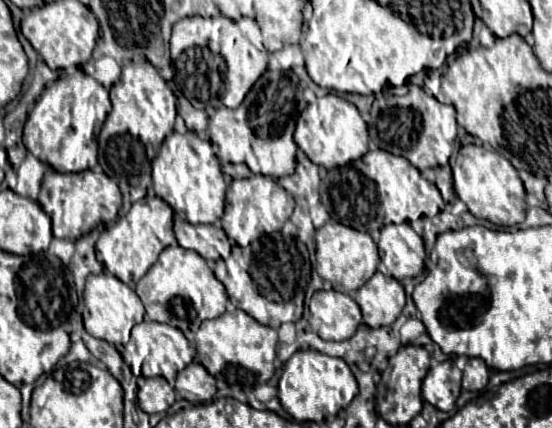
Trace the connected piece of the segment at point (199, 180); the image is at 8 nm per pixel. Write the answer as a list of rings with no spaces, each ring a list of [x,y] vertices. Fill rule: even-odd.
[[[172,133],[168,139],[164,139],[158,157],[152,161],[152,179],[156,195],[162,197],[178,215],[186,217],[192,225],[214,223],[222,217],[226,183],[220,161],[212,151],[210,141],[202,141],[196,133]]]

